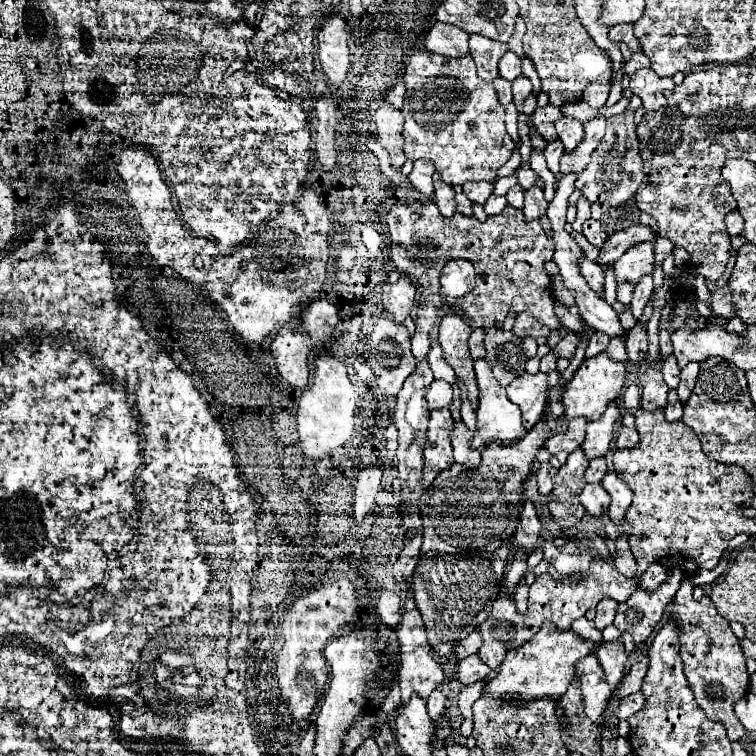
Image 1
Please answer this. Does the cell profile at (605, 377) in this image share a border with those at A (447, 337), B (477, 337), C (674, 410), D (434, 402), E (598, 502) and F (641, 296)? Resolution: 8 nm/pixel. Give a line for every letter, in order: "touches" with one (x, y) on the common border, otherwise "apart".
A: apart
B: apart
C: apart
D: apart
E: apart
F: apart

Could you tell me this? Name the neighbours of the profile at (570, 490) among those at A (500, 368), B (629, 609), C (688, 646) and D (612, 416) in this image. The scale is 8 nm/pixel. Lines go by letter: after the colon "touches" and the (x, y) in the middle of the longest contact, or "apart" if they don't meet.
A: apart
B: apart
C: apart
D: touches (584, 452)

